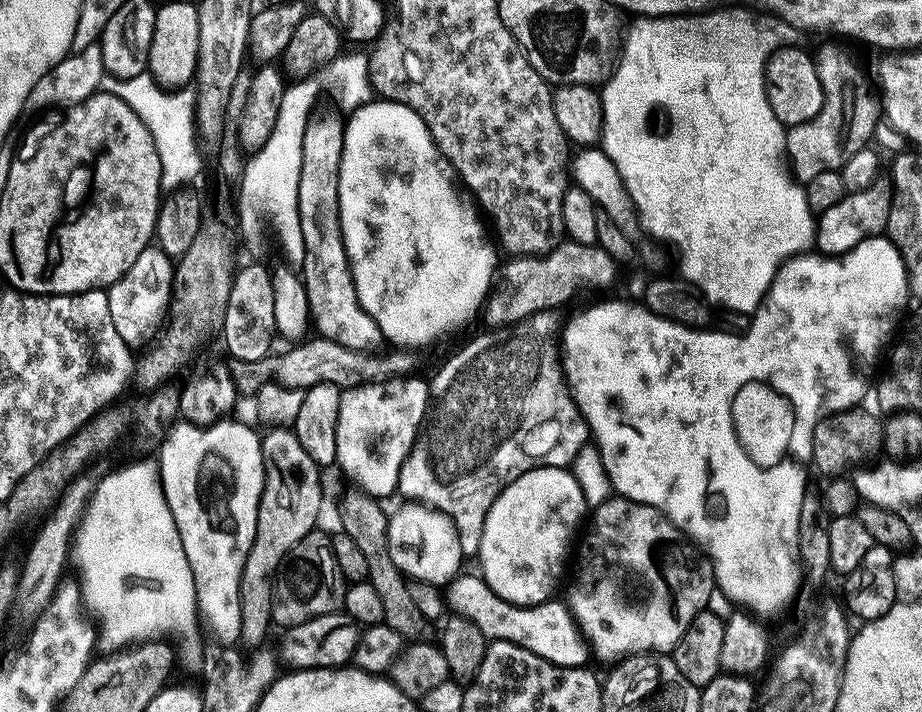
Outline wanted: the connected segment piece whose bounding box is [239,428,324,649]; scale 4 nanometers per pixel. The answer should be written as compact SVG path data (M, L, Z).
M274 428L263 433L260 441L260 449L262 450L262 458L264 459L264 489L260 495L260 505L258 506L258 522L254 530L254 542L250 546L250 554L246 554L246 566L242 566L242 582L240 583L240 605L242 606L242 630L240 631L239 643L252 644L256 649L260 646L256 640L248 640L248 636L252 636L252 632L260 632L263 640L267 641L270 636L270 629L273 627L272 622L272 582L276 578L278 566L286 558L286 554L290 554L290 550L294 550L294 546L298 546L298 542L302 542L302 538L306 538L306 534L310 534L317 527L316 519L320 516L320 503L324 500L324 492L320 489L320 472L321 465L314 462L314 458L310 458L310 454L306 454L306 450L302 450L302 442L298 442L295 431L286 428Z

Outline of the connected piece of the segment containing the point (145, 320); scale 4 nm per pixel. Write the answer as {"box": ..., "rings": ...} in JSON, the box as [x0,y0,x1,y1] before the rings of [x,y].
{"box":[107,246,173,349],"rings":[[[150,246],[142,250],[142,254],[138,254],[138,259],[134,261],[134,266],[130,266],[130,270],[126,270],[126,274],[122,274],[122,278],[107,289],[114,330],[118,330],[122,342],[126,342],[129,348],[143,349],[161,335],[170,316],[173,281],[173,257],[164,253],[159,246]]]}

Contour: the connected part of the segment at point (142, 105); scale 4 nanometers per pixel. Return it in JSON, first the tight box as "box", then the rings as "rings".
{"box":[99,71,201,189],"rings":[[[147,71],[130,79],[118,79],[104,73],[99,80],[99,92],[114,94],[142,119],[143,125],[150,131],[154,139],[155,149],[158,150],[159,164],[162,166],[160,185],[163,189],[183,187],[192,182],[200,170],[201,153],[194,124],[194,95],[191,89],[177,89],[167,92],[161,88]]]}

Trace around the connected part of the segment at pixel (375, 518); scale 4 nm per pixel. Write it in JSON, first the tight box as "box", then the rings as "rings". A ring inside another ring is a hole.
{"box":[339,490,430,642],"rings":[[[351,490],[344,496],[344,502],[340,506],[339,527],[358,545],[362,550],[362,568],[368,571],[367,583],[374,586],[378,598],[382,598],[382,610],[384,611],[383,623],[390,626],[399,636],[404,637],[408,642],[420,642],[430,628],[430,622],[426,619],[421,610],[415,606],[410,598],[408,586],[409,581],[394,566],[394,558],[390,558],[390,546],[388,545],[388,517],[387,511],[380,509],[381,501],[375,496],[369,496],[367,492]]]}

